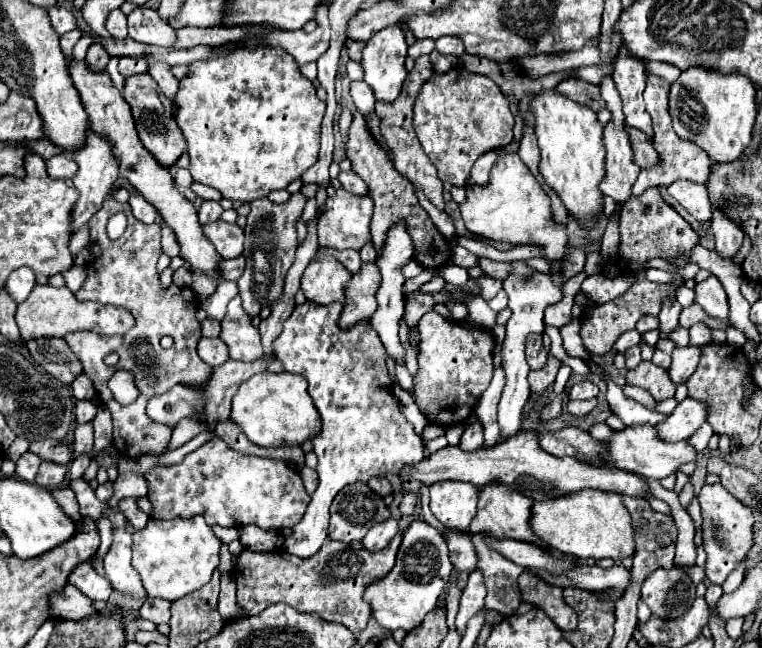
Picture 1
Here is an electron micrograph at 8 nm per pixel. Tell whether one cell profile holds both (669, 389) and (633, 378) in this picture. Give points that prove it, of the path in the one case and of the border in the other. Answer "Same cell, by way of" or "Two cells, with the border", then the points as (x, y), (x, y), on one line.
Same cell, by way of (667, 387), (649, 381)

